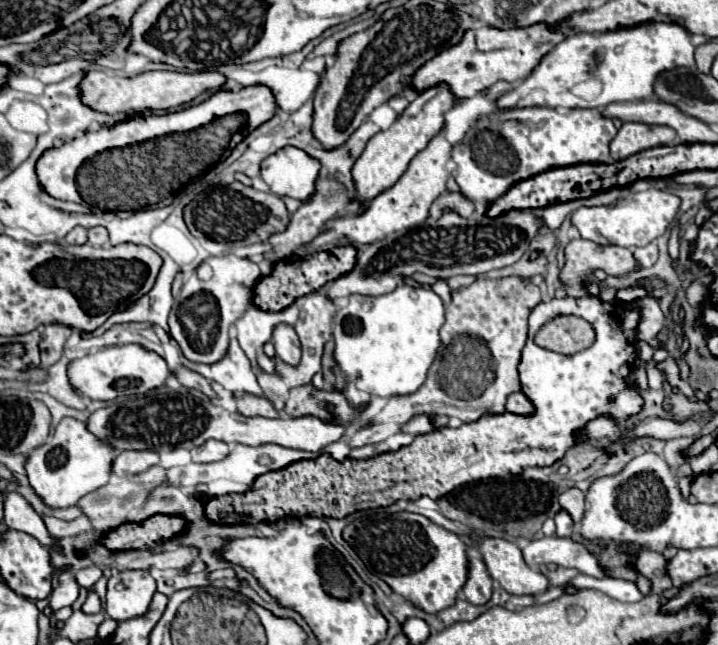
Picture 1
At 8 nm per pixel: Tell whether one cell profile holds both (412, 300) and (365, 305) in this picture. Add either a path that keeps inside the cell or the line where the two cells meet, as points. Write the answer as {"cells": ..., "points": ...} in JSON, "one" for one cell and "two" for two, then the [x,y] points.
{"cells":"one","points":[[407,305],[365,314]]}

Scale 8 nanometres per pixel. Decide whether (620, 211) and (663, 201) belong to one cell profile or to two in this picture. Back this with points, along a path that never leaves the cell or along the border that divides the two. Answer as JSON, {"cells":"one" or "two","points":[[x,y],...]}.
{"cells":"one","points":[[644,214]]}

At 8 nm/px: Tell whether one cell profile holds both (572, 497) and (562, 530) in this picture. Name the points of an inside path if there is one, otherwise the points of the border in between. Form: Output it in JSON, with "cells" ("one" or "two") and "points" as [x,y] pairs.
{"cells":"two","points":[[562,509],[567,509],[567,512],[570,512],[570,515],[572,516],[574,523],[578,525]]}

